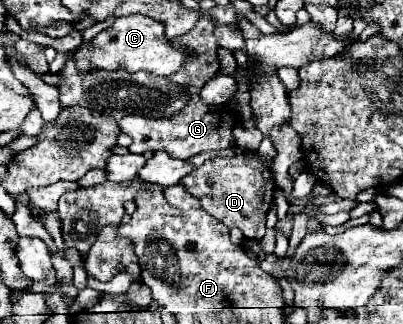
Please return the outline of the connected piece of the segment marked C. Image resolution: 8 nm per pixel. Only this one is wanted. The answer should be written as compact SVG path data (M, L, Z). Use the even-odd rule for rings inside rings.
M124 16L114 22L114 26L102 30L92 42L84 42L74 52L74 64L78 72L94 72L94 70L126 70L126 72L150 72L154 76L170 76L174 74L184 62L188 54L178 50L170 44L164 36L164 26L158 20L150 20L148 16Z

